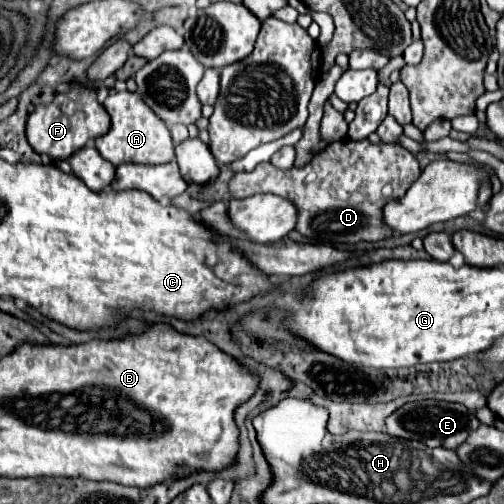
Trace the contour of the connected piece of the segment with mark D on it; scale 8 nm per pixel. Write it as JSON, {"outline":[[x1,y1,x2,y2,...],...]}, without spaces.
{"outline":[[342,139,330,143,300,169,292,167,282,171,270,163,260,163,254,171,236,173,230,181,230,191,236,199,256,193,274,193,290,199,298,207,296,231,312,241,360,243,392,237,394,231,382,223,382,207,392,199,402,197,418,177,418,161,404,147,386,143,372,145,368,139]]}

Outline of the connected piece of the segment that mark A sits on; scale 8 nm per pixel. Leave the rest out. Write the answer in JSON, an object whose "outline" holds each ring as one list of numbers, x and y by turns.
{"outline":[[112,89,104,101,104,109,112,119,112,127,106,135,96,139,96,149,106,161,110,161,112,165,122,165,122,163,160,165,174,161,174,143,166,123,154,117,154,111,150,111,150,107,146,107,146,103,138,99,138,93]]}

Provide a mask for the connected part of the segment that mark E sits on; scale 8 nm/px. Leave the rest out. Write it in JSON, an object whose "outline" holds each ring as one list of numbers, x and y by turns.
{"outline":[[444,401,406,403,386,419,386,429,392,437,414,439,426,443,428,447,446,447,446,449,460,447,468,439,470,431,476,431,478,427,480,421,476,419,476,413,472,409,460,403,444,403]]}

